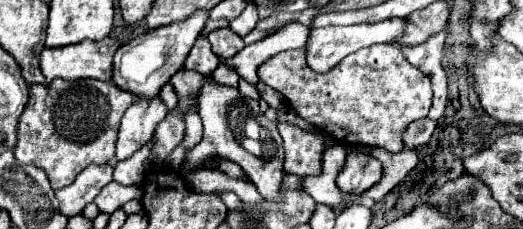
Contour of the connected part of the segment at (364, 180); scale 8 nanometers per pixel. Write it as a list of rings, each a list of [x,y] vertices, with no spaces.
[[[349,153],[345,169],[337,175],[337,185],[343,193],[359,195],[365,189],[379,183],[383,177],[383,165],[365,153]]]

